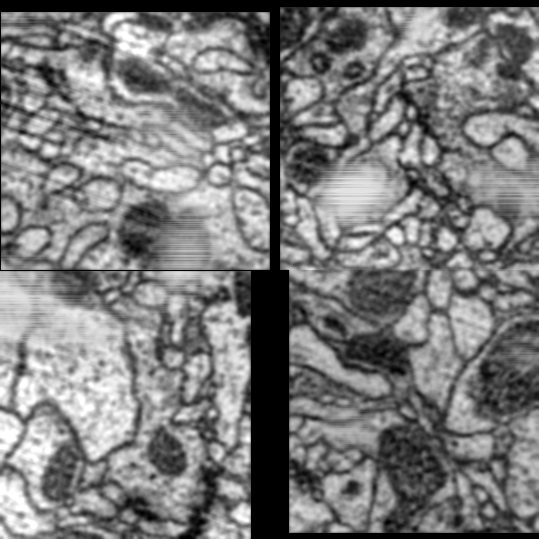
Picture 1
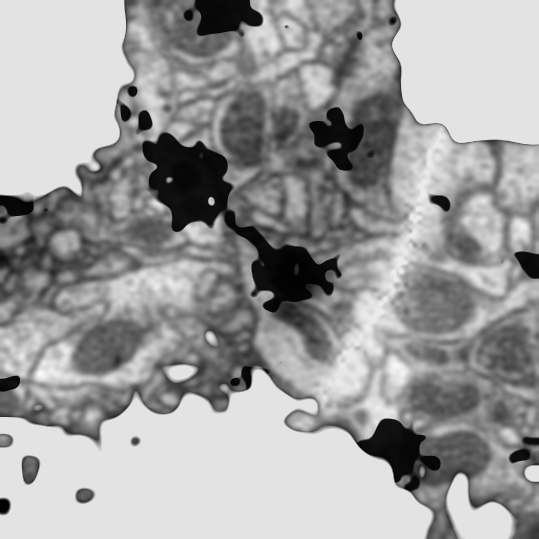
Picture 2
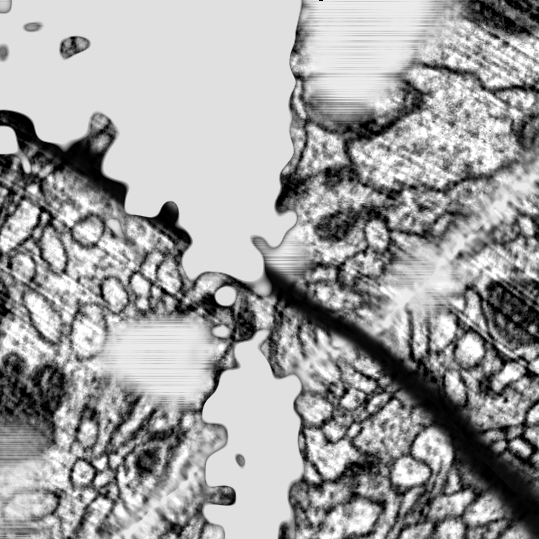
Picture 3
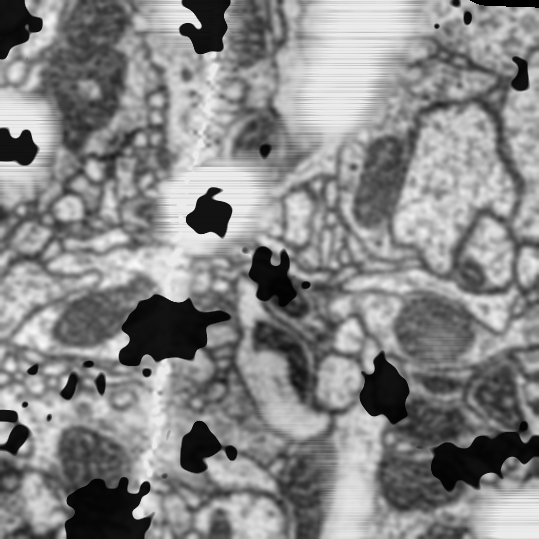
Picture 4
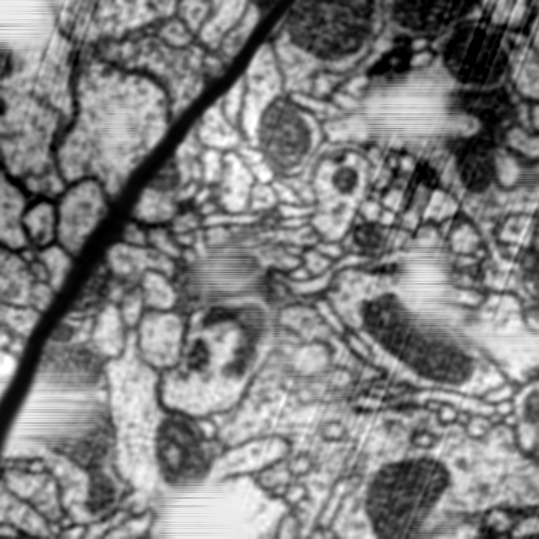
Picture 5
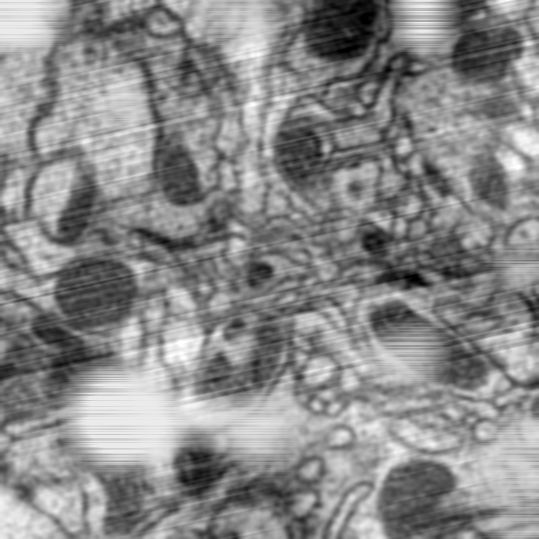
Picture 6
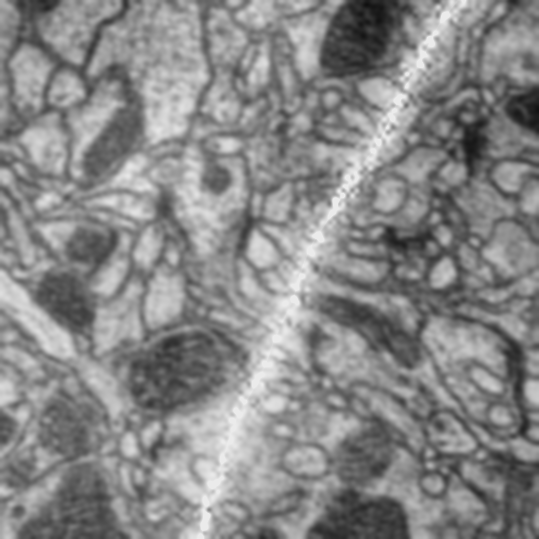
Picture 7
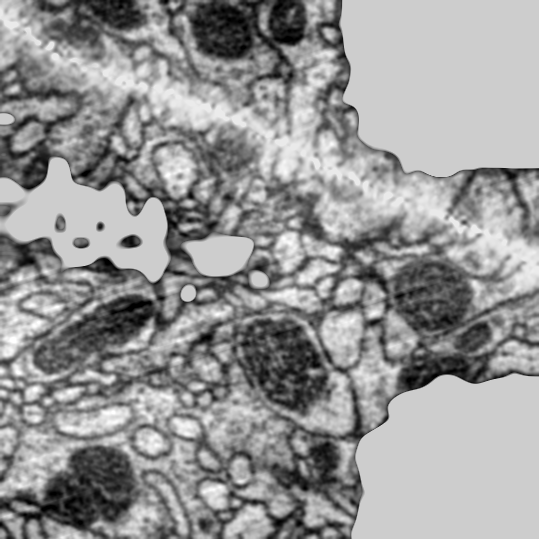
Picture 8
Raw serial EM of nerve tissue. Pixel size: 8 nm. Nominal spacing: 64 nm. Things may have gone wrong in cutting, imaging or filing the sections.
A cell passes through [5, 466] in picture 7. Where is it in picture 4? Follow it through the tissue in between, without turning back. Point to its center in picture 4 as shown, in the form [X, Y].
[416, 491]

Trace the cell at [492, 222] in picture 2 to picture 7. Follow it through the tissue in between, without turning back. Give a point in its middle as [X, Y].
[108, 127]

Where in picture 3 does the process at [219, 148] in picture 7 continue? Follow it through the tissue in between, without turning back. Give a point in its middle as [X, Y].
[377, 239]

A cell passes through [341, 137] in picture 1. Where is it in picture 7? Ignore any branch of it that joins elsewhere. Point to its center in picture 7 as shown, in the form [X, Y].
[268, 169]

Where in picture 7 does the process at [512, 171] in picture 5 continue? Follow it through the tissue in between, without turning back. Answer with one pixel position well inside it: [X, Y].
[531, 198]

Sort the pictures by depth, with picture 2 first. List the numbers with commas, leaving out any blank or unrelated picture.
2, 4, 5, 6, 8, 1, 3, 7

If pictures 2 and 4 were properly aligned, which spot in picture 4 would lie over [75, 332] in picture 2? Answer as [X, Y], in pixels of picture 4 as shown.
[63, 301]

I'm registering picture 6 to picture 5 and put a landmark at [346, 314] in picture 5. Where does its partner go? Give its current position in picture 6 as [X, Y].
[355, 320]

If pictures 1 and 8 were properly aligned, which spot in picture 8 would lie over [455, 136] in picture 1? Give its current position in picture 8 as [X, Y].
[91, 113]

